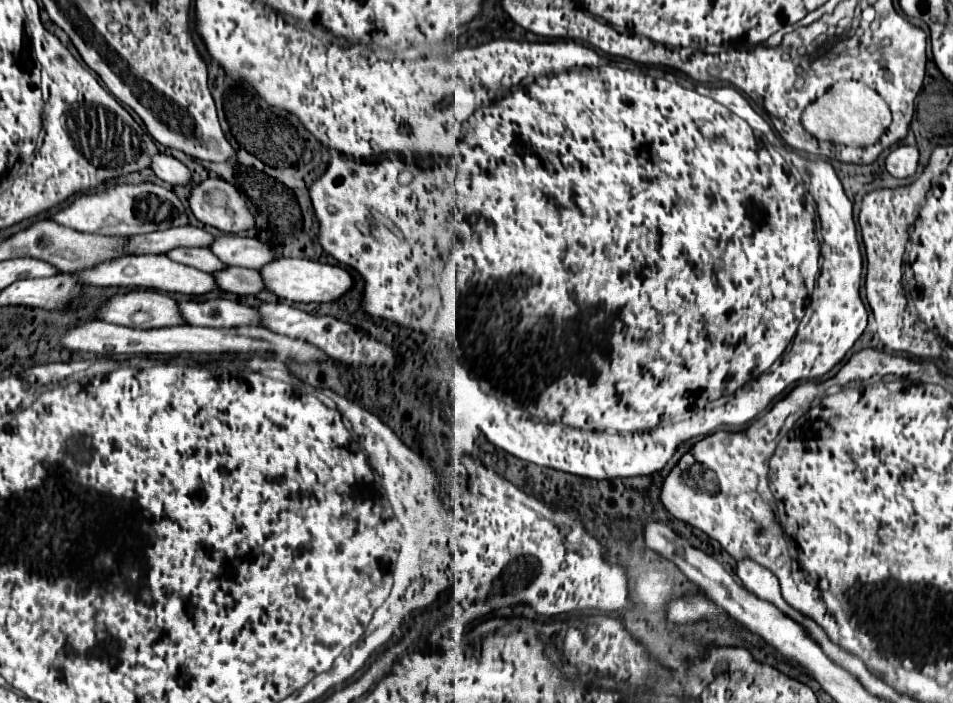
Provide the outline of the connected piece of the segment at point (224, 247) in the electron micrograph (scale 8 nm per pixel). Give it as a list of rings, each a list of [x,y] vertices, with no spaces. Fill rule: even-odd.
[[[220,235],[210,245],[210,251],[230,267],[246,267],[246,269],[262,269],[264,263],[278,259],[280,255],[268,247],[266,243],[254,237],[238,237],[238,235]]]

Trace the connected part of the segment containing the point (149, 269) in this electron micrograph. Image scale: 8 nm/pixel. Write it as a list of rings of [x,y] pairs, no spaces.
[[[132,255],[114,261],[100,263],[94,269],[78,273],[82,281],[98,287],[128,287],[128,289],[156,289],[164,293],[180,293],[180,295],[206,295],[210,291],[218,291],[220,287],[214,283],[210,273],[198,271],[194,267],[176,263],[166,255]]]

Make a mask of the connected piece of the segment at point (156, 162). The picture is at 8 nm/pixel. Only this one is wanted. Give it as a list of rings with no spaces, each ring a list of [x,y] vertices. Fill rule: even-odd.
[[[154,155],[152,157],[152,171],[170,185],[188,185],[190,183],[190,171],[186,165],[182,165],[178,159],[168,155]]]

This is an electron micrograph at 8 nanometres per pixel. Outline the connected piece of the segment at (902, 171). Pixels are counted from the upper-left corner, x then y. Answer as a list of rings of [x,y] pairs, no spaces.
[[[908,145],[896,147],[886,157],[886,169],[888,169],[888,173],[892,177],[898,177],[898,179],[912,177],[916,173],[916,169],[918,169],[918,163],[920,163],[918,147],[908,147]]]

